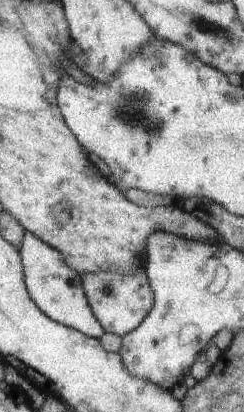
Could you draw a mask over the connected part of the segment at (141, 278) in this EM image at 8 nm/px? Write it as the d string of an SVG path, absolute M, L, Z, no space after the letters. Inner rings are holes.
M142 267L129 275L119 275L114 271L86 273L81 275L81 281L92 314L105 333L123 337L138 328L152 308L154 297L150 290L147 274Z

